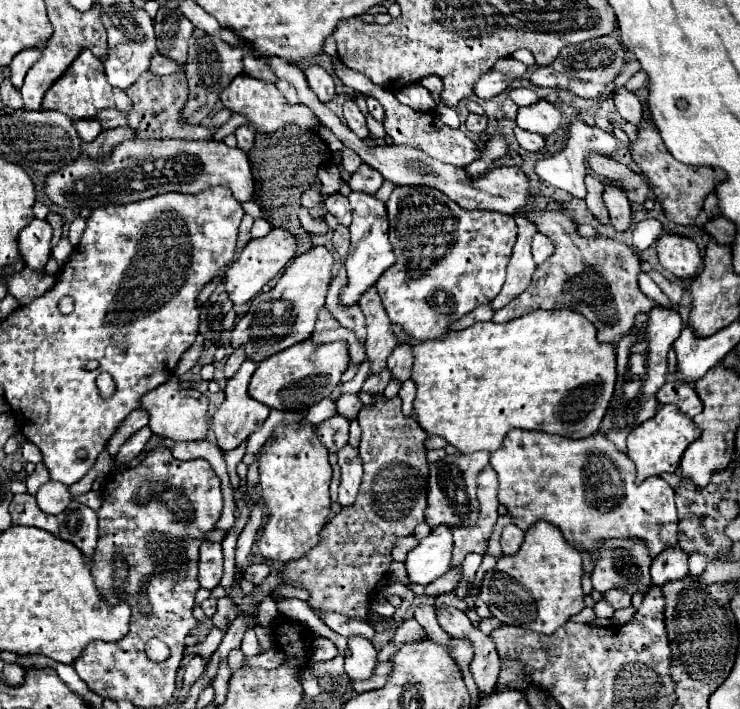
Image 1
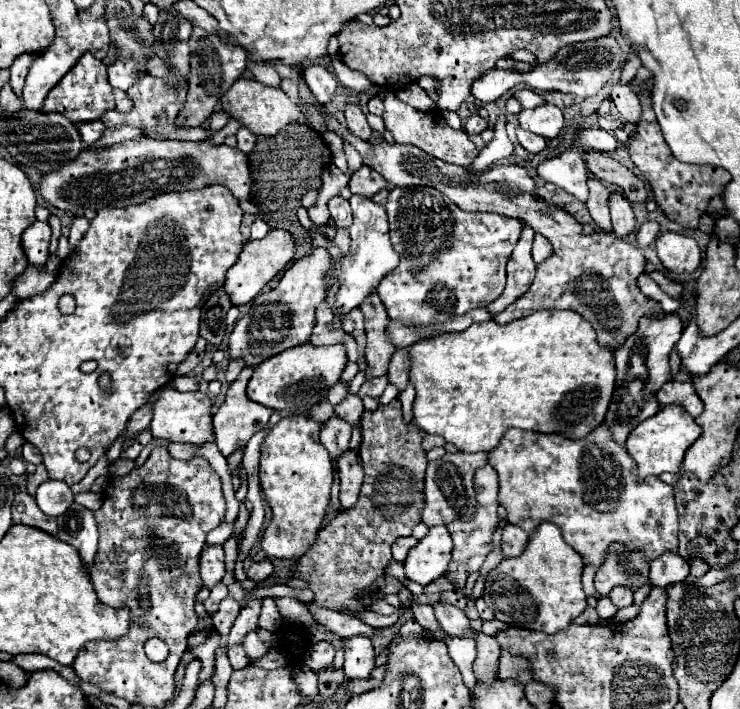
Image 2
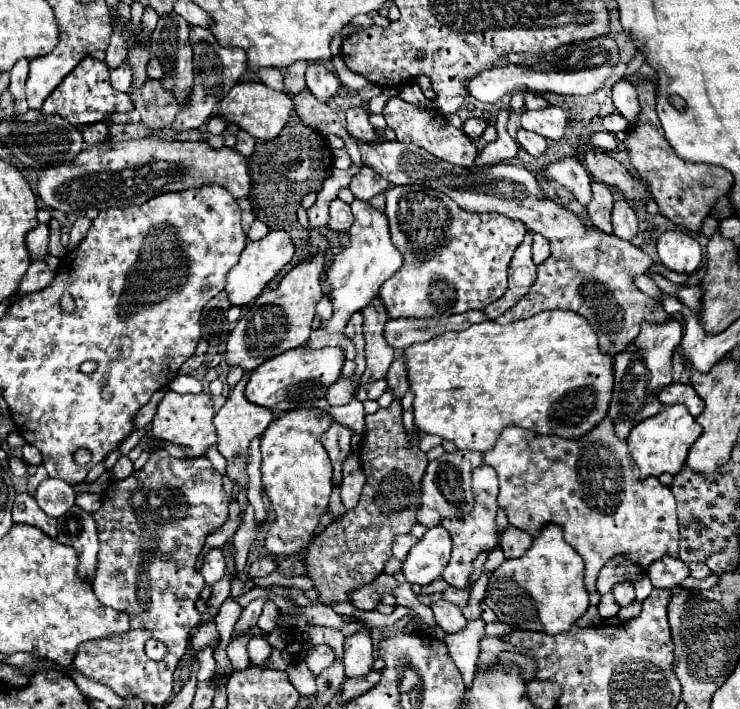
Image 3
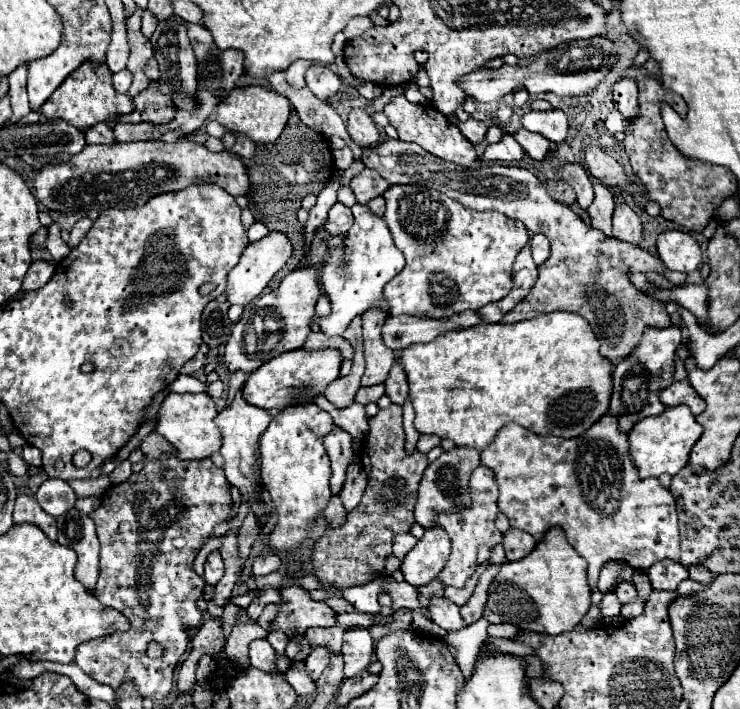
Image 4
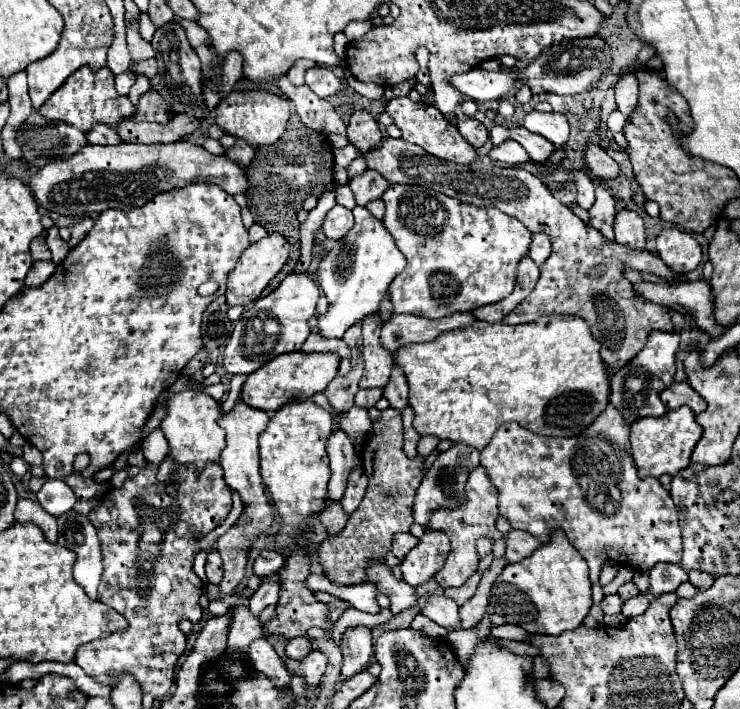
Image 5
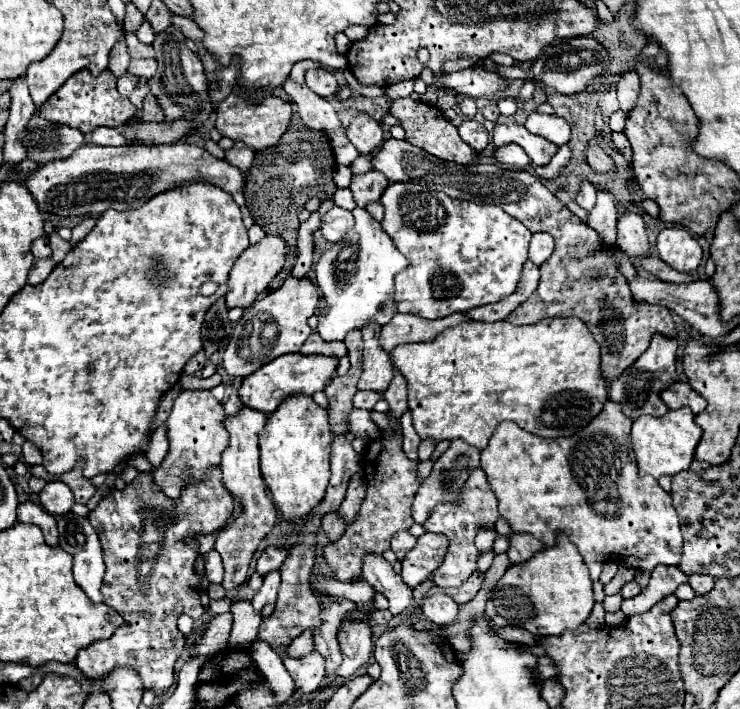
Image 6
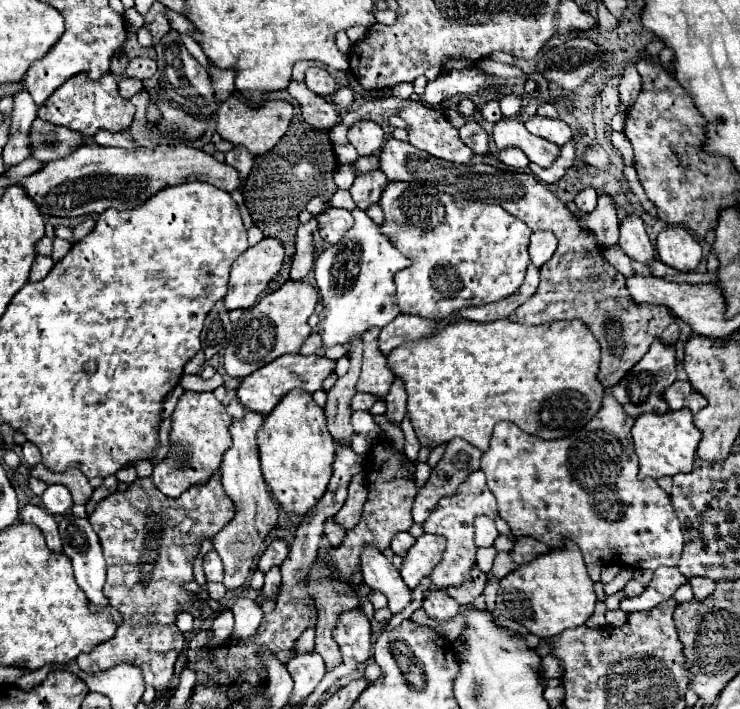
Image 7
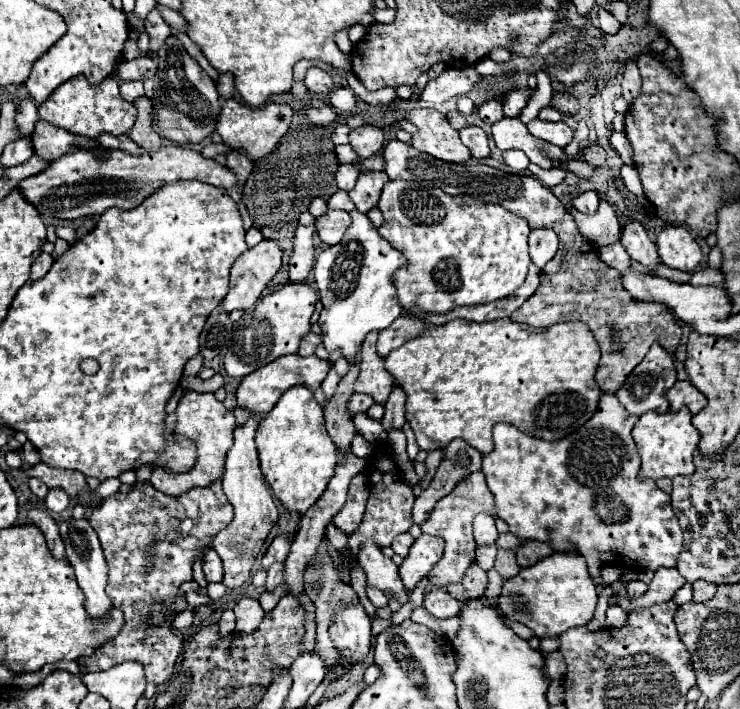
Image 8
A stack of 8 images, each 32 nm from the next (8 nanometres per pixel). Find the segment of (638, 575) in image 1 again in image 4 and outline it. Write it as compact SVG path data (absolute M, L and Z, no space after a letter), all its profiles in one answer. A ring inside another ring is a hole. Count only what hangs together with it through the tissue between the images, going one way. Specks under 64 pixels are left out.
M612 560L612 562L604 564L604 568L600 570L600 578L598 578L598 590L600 590L602 594L610 592L612 584L618 580L622 568L624 568L624 566L622 566L620 560Z

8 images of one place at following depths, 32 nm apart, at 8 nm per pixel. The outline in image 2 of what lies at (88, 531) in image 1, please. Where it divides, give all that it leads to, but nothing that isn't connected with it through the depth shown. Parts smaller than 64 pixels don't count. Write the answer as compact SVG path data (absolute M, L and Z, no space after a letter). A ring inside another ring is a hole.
M74 502L56 520L58 520L56 538L78 548L78 552L84 560L84 566L92 566L94 554L98 550L98 524L96 524L94 512Z

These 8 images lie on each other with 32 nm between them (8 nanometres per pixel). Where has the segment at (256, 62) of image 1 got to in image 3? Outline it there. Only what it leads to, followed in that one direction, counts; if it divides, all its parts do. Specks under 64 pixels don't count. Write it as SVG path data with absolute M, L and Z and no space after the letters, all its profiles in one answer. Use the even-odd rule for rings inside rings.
M258 68L256 70L256 76L260 78L262 84L270 86L270 88L276 88L276 90L282 90L284 92L284 76L276 70L276 68Z

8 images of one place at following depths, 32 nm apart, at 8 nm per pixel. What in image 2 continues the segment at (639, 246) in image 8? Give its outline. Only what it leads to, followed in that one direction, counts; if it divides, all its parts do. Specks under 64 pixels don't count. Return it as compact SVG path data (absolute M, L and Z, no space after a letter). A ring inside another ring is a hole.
M610 192L608 206L610 206L610 216L612 216L612 228L616 234L624 236L624 234L630 234L636 230L634 212L622 192Z

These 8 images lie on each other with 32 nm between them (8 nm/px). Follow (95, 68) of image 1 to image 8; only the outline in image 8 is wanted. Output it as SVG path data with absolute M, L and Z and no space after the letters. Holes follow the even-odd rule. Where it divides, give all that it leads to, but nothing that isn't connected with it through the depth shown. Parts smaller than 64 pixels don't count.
M76 76L56 88L56 92L52 92L52 96L48 96L48 100L38 106L38 116L78 136L96 138L102 132L110 132L114 136L126 134L136 120L136 108L134 104L122 100L118 92L118 80L114 76L104 78L100 84L90 84L84 76Z

